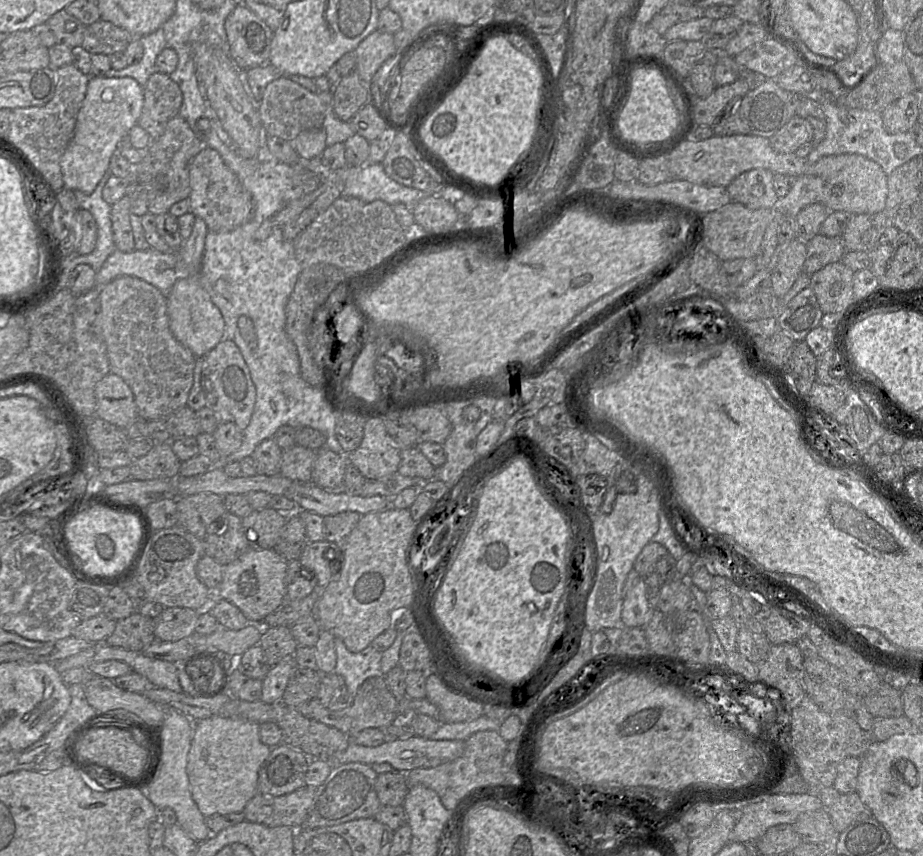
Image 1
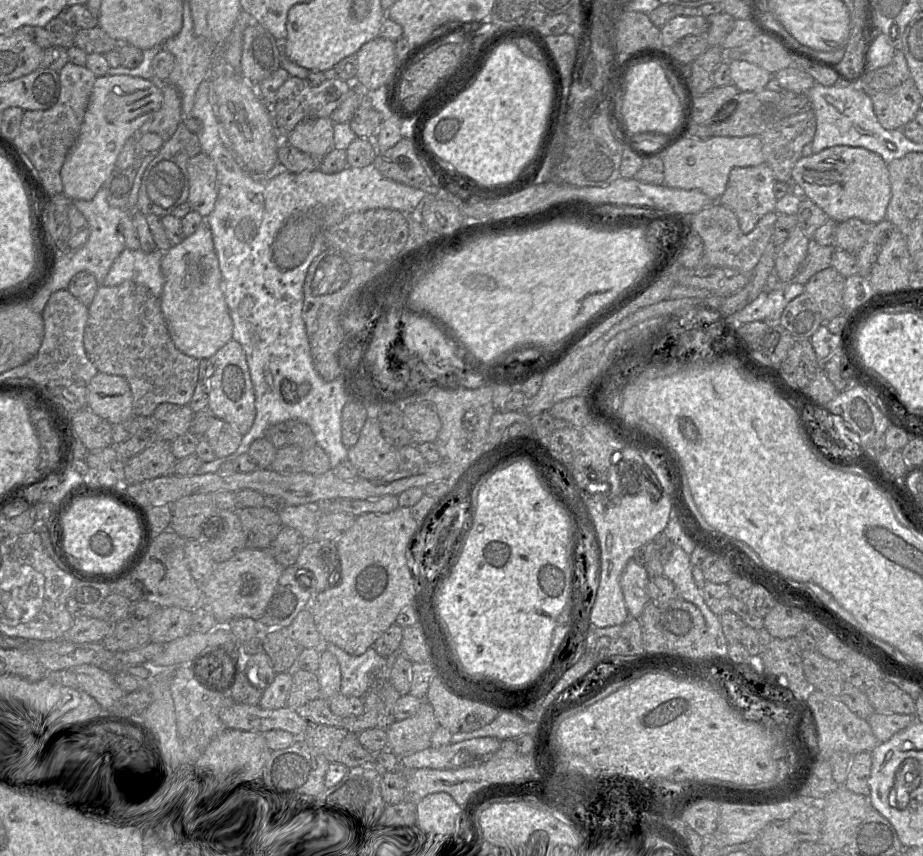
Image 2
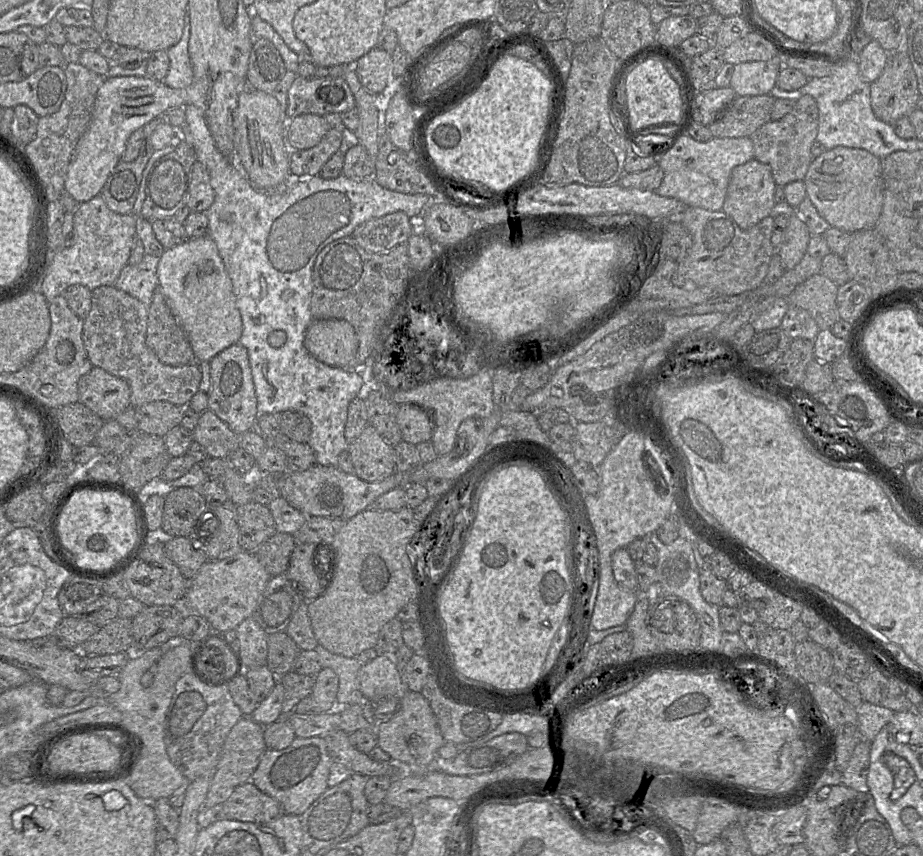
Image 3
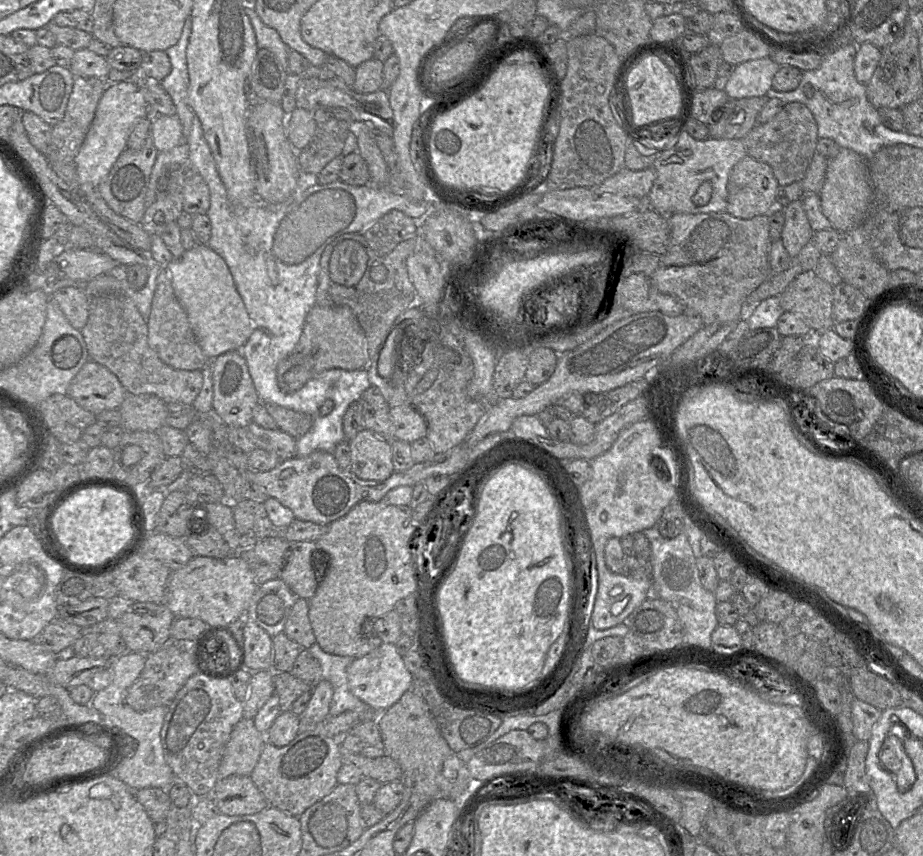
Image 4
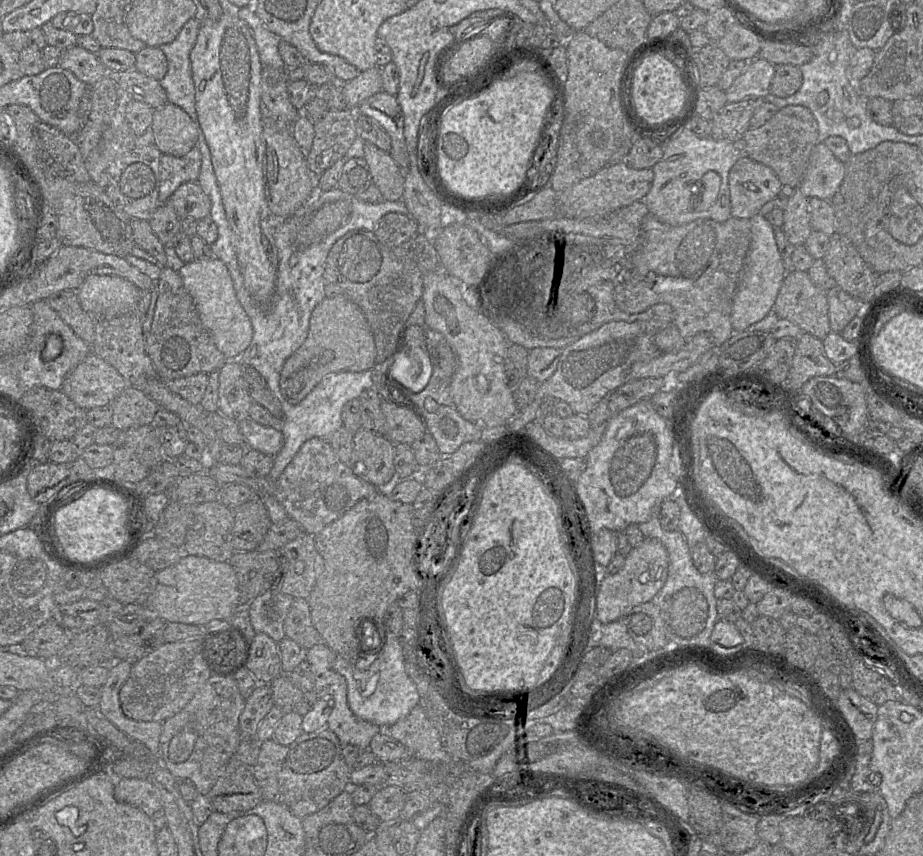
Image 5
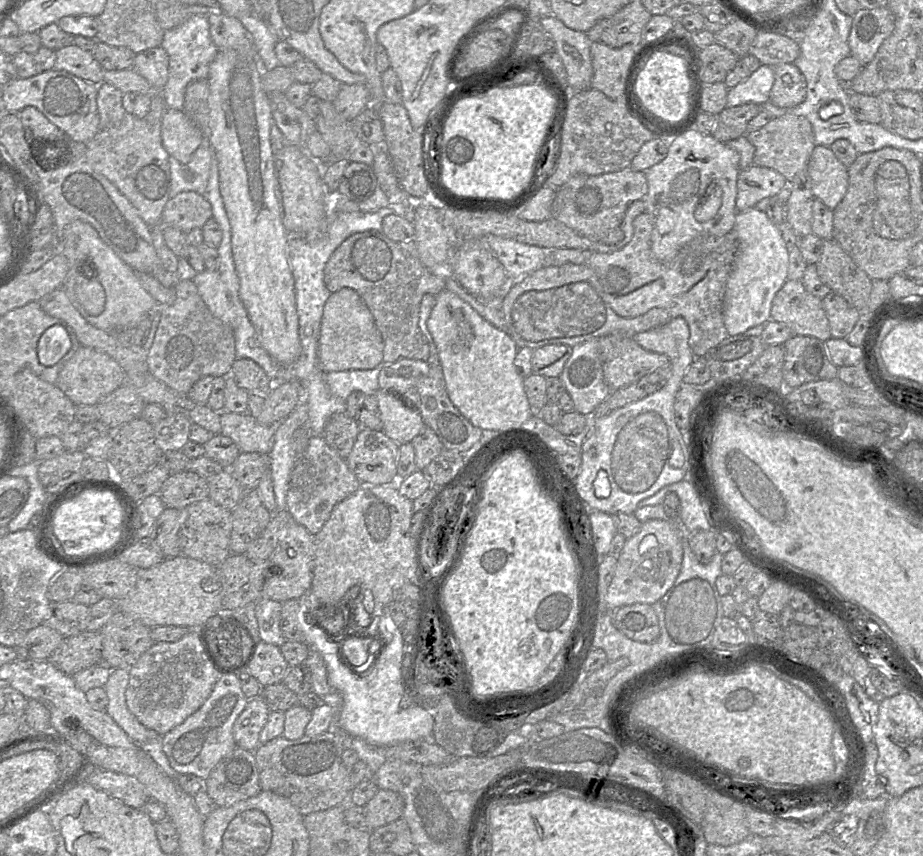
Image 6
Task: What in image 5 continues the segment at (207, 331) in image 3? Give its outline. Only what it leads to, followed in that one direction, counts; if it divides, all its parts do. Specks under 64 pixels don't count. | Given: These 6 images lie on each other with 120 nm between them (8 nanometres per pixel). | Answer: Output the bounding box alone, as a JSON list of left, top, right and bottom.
[178,259,253,360]

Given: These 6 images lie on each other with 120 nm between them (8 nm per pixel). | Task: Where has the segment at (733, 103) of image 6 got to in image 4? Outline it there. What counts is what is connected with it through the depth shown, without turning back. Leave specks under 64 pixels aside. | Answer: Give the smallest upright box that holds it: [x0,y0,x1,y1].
[724,57,779,99]

